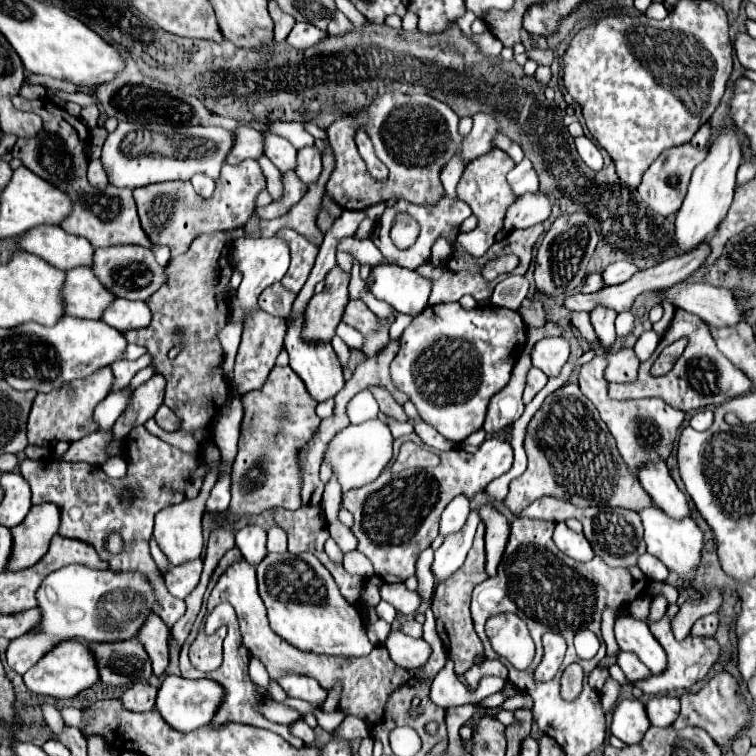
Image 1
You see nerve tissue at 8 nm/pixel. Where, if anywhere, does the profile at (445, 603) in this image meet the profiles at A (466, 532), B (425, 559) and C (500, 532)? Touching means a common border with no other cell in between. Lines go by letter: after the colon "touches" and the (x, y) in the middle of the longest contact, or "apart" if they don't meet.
A: touches (466, 555)
B: touches (433, 594)
C: touches (484, 549)

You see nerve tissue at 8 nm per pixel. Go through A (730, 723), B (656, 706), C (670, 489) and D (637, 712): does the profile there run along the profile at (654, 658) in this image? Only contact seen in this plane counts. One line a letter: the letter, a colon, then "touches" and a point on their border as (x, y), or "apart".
A: apart
B: apart
C: apart
D: apart

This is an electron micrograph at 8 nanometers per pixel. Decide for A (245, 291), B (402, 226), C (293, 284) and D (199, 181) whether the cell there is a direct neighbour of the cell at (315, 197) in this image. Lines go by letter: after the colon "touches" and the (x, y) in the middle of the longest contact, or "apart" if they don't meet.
A: touches (270, 236)
B: apart
C: touches (300, 234)
D: apart

